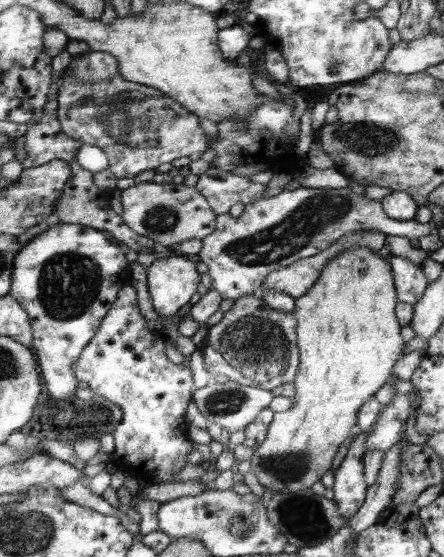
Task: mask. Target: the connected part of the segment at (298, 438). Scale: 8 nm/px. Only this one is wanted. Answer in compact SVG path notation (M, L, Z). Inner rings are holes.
M353 245L328 263L304 296L295 298L300 365L293 382L296 391L294 405L284 413L274 414L266 439L255 449L250 460L250 472L265 487L266 497L282 491L311 488L320 481L320 477L332 467L338 447L350 439L352 429L356 427L356 413L366 401L374 398L392 375L392 367L405 343L400 335L401 323L394 315L394 307L400 303L394 286L392 266L378 255L378 250Z

